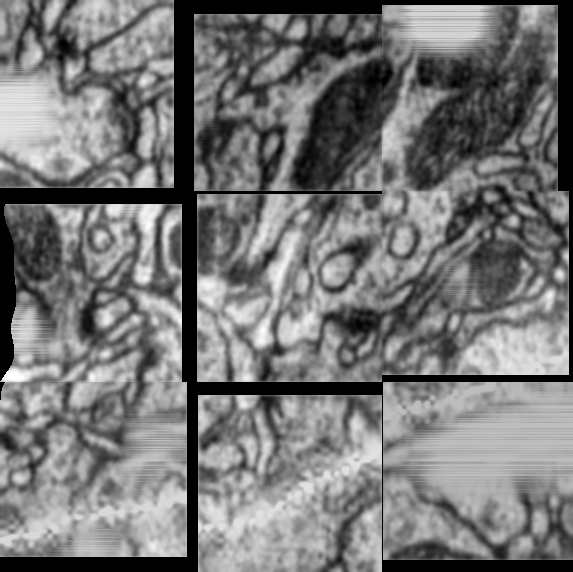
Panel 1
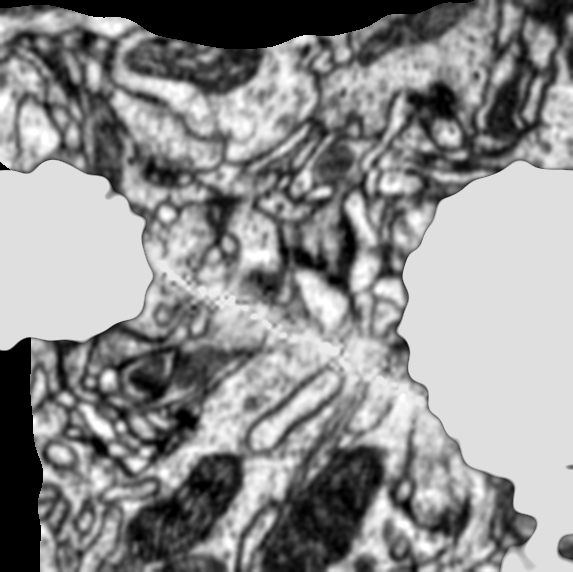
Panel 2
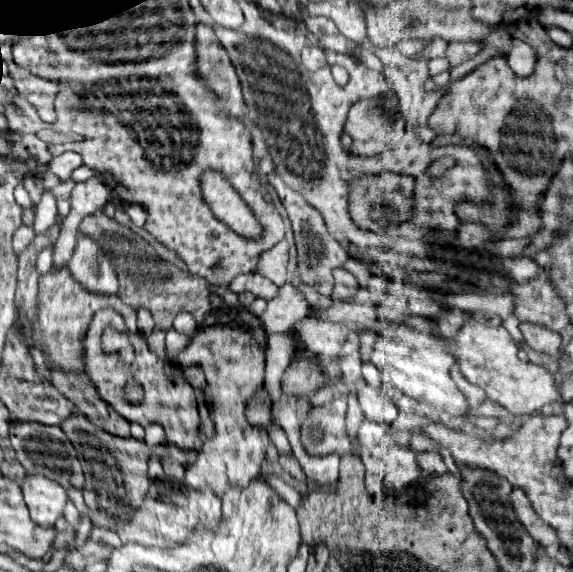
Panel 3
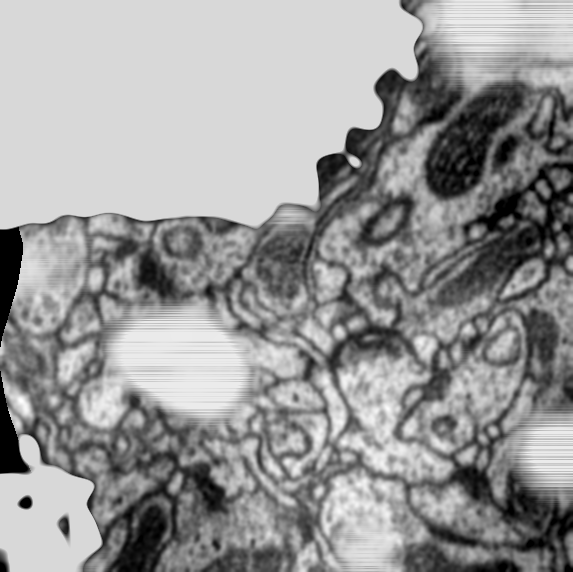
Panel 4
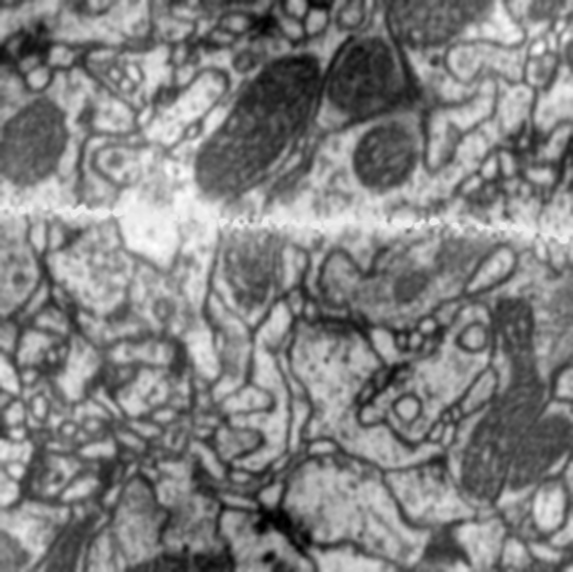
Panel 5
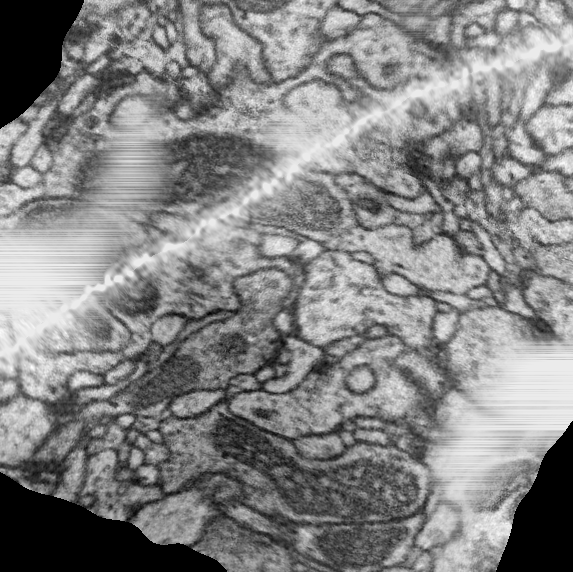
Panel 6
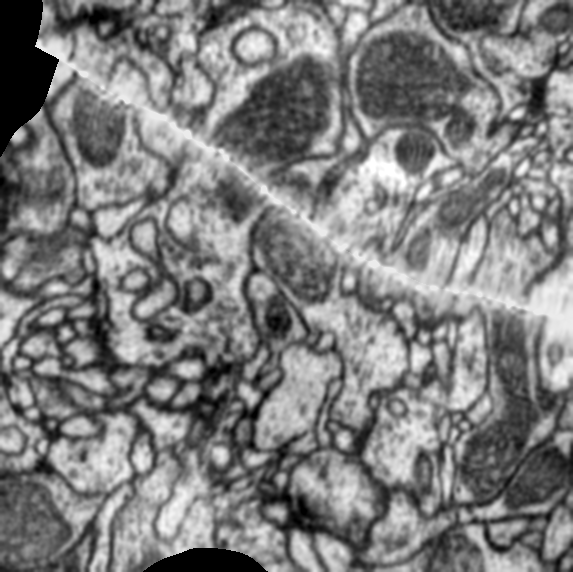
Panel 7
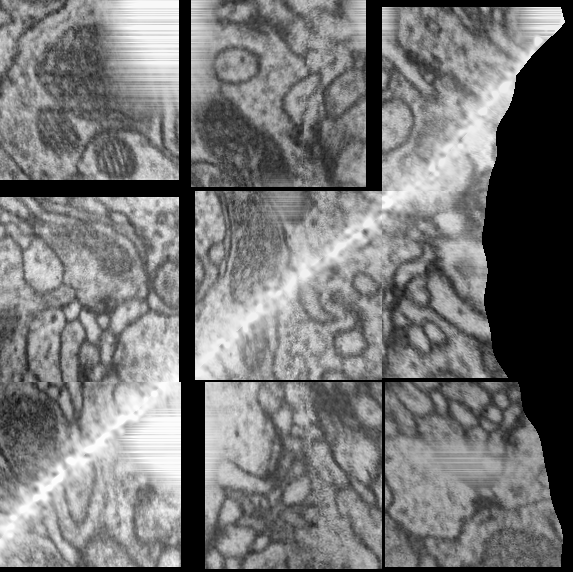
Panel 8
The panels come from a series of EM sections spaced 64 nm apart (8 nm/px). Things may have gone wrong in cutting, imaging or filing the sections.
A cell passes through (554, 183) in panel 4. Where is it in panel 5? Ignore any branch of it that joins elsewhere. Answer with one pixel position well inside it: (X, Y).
(509, 161)

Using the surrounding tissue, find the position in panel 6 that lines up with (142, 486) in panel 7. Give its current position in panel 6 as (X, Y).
(557, 180)

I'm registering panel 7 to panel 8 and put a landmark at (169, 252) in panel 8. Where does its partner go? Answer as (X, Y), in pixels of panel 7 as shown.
(372, 238)

